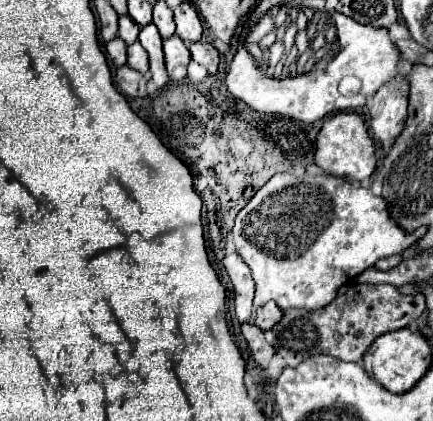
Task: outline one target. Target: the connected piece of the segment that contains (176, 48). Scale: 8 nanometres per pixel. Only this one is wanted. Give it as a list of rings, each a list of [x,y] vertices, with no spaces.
[[[172,35],[170,39],[164,41],[164,57],[166,57],[166,69],[168,75],[174,83],[180,83],[186,77],[186,67],[190,63],[190,51],[188,47],[180,41],[180,37]]]

